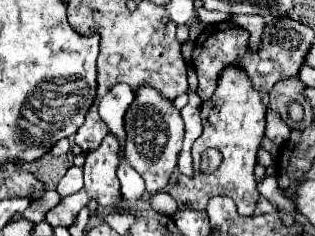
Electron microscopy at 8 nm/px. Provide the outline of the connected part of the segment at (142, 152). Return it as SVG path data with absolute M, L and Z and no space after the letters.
M145 85L139 89L135 101L131 103L131 109L127 111L127 145L125 145L125 157L131 163L131 167L145 179L147 191L157 193L161 191L169 179L173 169L177 167L177 155L181 151L183 143L183 119L179 111L173 107L171 101L163 101L155 89Z

